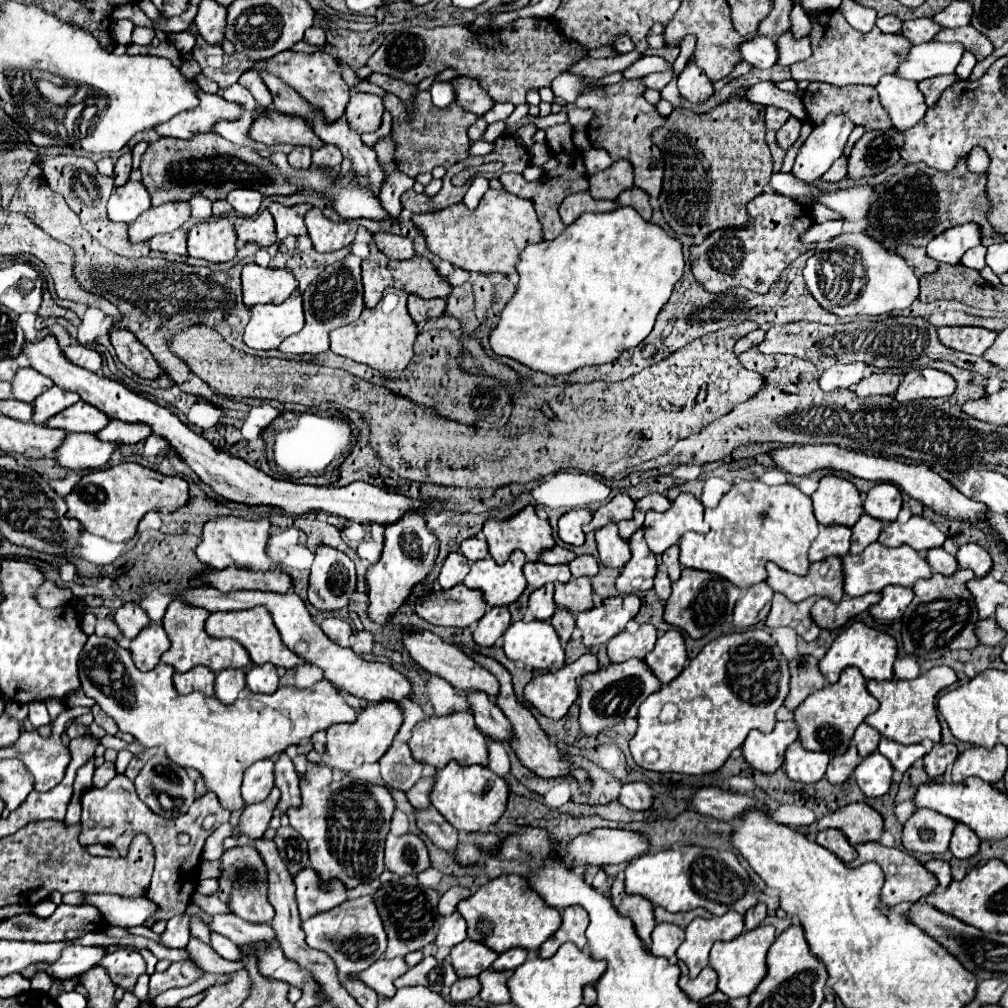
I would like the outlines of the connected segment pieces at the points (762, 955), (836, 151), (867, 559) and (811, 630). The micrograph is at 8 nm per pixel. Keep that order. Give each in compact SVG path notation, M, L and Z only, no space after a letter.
M758 926L752 932L746 930L738 938L728 940L728 942L716 942L710 950L710 966L718 972L718 990L728 994L728 998L742 998L750 996L758 984L764 980L768 974L768 964L766 964L766 954L770 946L776 940L774 926Z
M844 112L828 114L820 126L814 126L812 134L802 144L792 168L794 176L806 182L816 182L834 160L842 156L852 130L854 124Z
M872 542L864 552L860 554L846 554L842 560L842 572L844 572L844 592L848 596L862 596L868 592L882 592L888 584L900 584L900 586L914 586L920 578L930 578L932 570L924 556L920 556L914 548L908 544L902 544L898 548L886 548L880 542Z
M774 594L772 610L766 618L766 626L768 628L790 626L806 642L810 642L820 634L820 628L816 626L816 622L812 622L812 616L810 616L810 608L814 602L816 602L816 598L808 598L808 600L802 600L798 604L792 604L784 594Z

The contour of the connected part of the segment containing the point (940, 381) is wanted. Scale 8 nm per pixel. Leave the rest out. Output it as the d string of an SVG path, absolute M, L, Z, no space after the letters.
M922 368L908 372L894 398L898 402L912 402L920 398L940 398L940 396L952 396L956 390L956 380L940 370L934 368Z

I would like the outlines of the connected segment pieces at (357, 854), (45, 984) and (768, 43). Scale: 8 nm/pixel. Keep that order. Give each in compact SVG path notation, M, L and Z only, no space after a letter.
M308 764L308 770L300 774L300 790L302 804L298 808L288 808L288 818L292 828L308 842L310 864L320 874L322 880L340 878L346 886L354 888L362 882L370 882L378 878L384 870L384 840L390 830L390 818L394 812L394 800L386 786L378 784L358 784L352 776L344 776L344 780L334 782L332 768L326 764Z
M38 970L34 976L32 976L32 990L40 990L40 992L48 992L48 988L50 988L50 984L52 984L52 980L46 976L46 972L44 970Z
M756 36L748 42L742 42L738 50L742 54L742 60L752 64L754 68L770 68L778 58L774 40L766 36Z

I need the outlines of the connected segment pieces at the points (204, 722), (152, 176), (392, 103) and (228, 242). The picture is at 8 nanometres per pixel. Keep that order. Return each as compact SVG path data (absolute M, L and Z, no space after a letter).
M88 636L80 652L80 682L86 696L94 698L96 704L116 720L120 732L132 734L142 746L158 746L164 748L168 758L182 768L196 768L204 776L208 788L218 794L220 802L228 810L244 808L240 798L240 782L244 770L262 758L270 758L274 754L282 754L290 744L300 744L308 740L314 732L326 730L338 722L352 722L356 720L356 712L344 702L338 690L322 680L312 688L294 688L282 686L274 694L248 694L246 698L238 698L234 704L222 704L215 696L205 697L200 692L180 695L172 684L174 668L170 664L158 664L154 670L142 672L136 668L130 650L116 644L116 640L108 636Z
M198 134L192 140L160 138L148 146L142 156L142 182L152 194L152 206L170 200L190 200L194 196L204 196L208 200L222 200L234 188L252 188L264 196L286 196L300 192L272 170L268 158L262 158L258 150L246 146L234 146L218 134Z
M418 92L418 96L412 100L412 114L408 118L408 110L406 104L394 96L387 93L383 99L385 110L390 110L394 114L394 122L392 122L392 132L396 138L396 162L398 162L398 170L402 170L404 174L416 178L422 172L432 172L432 168L436 166L444 166L446 170L468 158L468 150L472 140L468 138L468 128L478 120L476 114L462 110L456 102L452 102L446 108L438 108L432 104L430 100L430 92Z
M228 216L200 222L188 232L188 254L208 262L228 262L236 256L236 230Z

